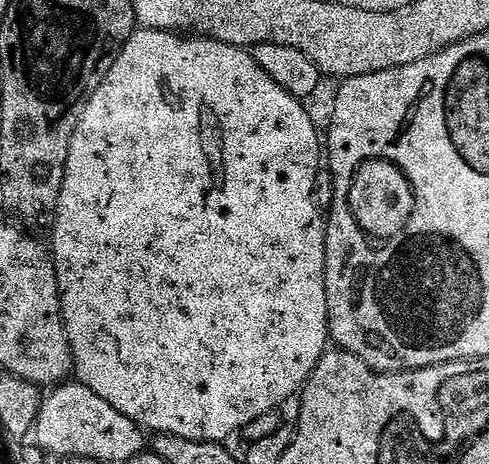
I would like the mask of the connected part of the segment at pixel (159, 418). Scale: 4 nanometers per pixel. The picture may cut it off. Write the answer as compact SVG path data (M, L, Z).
M138 29L138 30L135 30L135 32L134 32L134 34L133 34L133 35L131 35L131 36L130 36L130 38L129 38L129 39L127 39L127 40L126 40L126 42L125 42L125 43L123 43L123 45L122 45L122 50L121 50L121 51L119 51L119 52L117 52L117 55L116 55L116 58L115 58L115 59L118 59L118 60L116 60L116 61L115 61L115 63L114 63L114 64L112 64L112 65L111 65L111 67L110 67L110 72L108 72L108 73L107 73L107 75L106 75L106 76L104 76L104 77L103 77L103 79L102 79L102 84L100 84L100 85L99 85L99 87L98 87L98 88L96 88L96 89L95 89L95 91L94 91L94 92L92 92L92 91L93 91L93 90L91 90L91 91L90 91L90 92L89 92L89 95L90 95L90 94L91 94L91 95L90 95L90 100L88 100L88 101L87 101L87 103L86 103L86 108L84 108L84 109L83 109L83 111L82 111L82 116L80 116L80 117L79 117L79 119L78 119L78 124L76 124L76 125L75 125L75 127L74 127L74 132L72 132L72 133L71 133L71 135L70 135L70 144L68 144L68 145L67 145L67 147L66 147L66 144L65 144L65 147L64 147L64 166L63 166L63 167L62 167L62 188L61 188L61 189L60 189L60 193L59 193L59 194L58 194L58 201L57 201L57 204L56 204L56 206L55 206L55 207L54 207L54 208L53 208L53 211L52 211L52 216L53 216L53 215L54 215L54 251L53 251L53 247L52 247L52 266L53 266L53 268L54 268L54 274L55 274L55 275L56 275L56 276L57 276L57 281L58 281L58 294L59 294L59 296L60 296L60 306L61 306L61 308L62 308L62 321L63 321L63 324L64 324L64 326L65 326L65 329L66 329L66 340L67 340L67 342L69 342L69 343L70 343L70 353L71 353L71 356L72 356L72 371L73 371L73 374L74 374L74 375L75 375L75 376L76 376L76 379L77 379L77 382L80 382L80 383L83 383L83 385L85 385L85 387L87 387L87 388L88 388L88 389L92 389L92 393L96 393L96 394L97 394L97 395L99 395L99 396L100 396L100 397L104 397L104 401L108 401L108 405L112 405L112 409L116 409L116 410L117 410L117 411L119 411L119 412L120 412L120 413L124 413L124 417L128 417L128 418L129 418L129 419L130 419L130 420L132 420L132 422L133 422L133 423L136 423L136 424L138 424L138 426L139 426L139 427L141 427L141 428L143 428L143 429L145 429L145 430L146 430L146 431L147 431L147 432L150 432L150 433L157 433L157 434L160 434L160 435L175 435L175 436L176 436L176 437L184 437L184 438L185 438L185 439L191 439L191 440L192 440L192 441L200 441L200 442L201 442L201 443L222 443L222 442L223 442L223 441L226 441L226 438L228 438L228 437L229 437L229 435L235 435L235 436L237 436L237 435L238 435L238 434L239 434L239 432L241 432L241 430L242 430L242 428L243 428L243 427L245 427L245 426L246 426L246 424L247 424L247 423L249 423L249 422L250 422L250 420L251 420L251 419L255 419L255 418L256 418L256 417L257 417L257 416L258 416L258 415L263 415L263 414L264 414L264 413L268 413L268 412L269 412L269 411L273 411L273 410L275 410L275 409L278 409L278 408L281 408L281 406L280 406L280 405L281 405L281 403L282 403L282 402L284 402L284 401L285 401L285 399L290 399L290 398L292 398L292 397L293 397L293 395L294 395L294 398L295 398L295 396L297 396L297 395L298 395L298 394L299 394L299 392L301 392L301 390L302 390L302 388L303 388L303 387L305 387L305 386L306 386L306 381L307 381L307 379L309 379L309 377L310 377L310 374L311 374L311 373L313 373L313 371L314 371L314 370L315 370L315 369L316 369L316 365L317 365L317 364L318 364L318 362L319 362L319 361L320 361L320 360L321 360L321 359L322 359L322 356L323 356L323 355L325 355L325 354L326 354L326 352L327 352L327 350L328 350L328 340L329 340L329 339L330 339L330 312L329 312L329 311L328 311L328 310L327 310L327 308L326 308L326 225L325 225L325 222L324 222L324 219L323 219L323 216L321 216L321 217L320 217L320 216L318 216L318 207L317 207L317 205L316 205L316 204L314 204L314 186L316 186L316 185L317 185L317 183L318 183L318 161L319 161L319 159L320 159L320 147L319 147L319 145L318 145L318 131L317 131L317 129L316 129L316 128L314 128L314 123L313 123L313 121L312 121L312 120L310 120L310 115L309 115L309 113L308 113L308 112L306 112L306 111L305 111L305 109L304 109L304 108L302 108L302 105L304 105L304 103L303 103L303 100L302 100L302 99L301 99L301 98L294 98L294 97L293 97L293 96L292 96L292 95L290 95L290 94L289 94L289 93L288 93L288 92L286 92L286 91L285 91L285 90L284 90L284 89L282 89L282 88L280 88L280 87L278 87L278 85L277 85L277 83L276 83L276 81L274 81L274 80L272 80L272 79L271 79L271 78L270 78L270 76L269 76L269 75L268 75L268 73L266 73L266 72L265 72L265 71L264 71L264 69L262 69L262 68L261 68L261 67L260 67L260 65L258 65L258 64L257 64L257 61L255 61L255 60L254 60L254 59L253 59L253 57L252 57L252 55L251 55L251 52L250 52L250 51L249 51L249 50L246 50L246 49L243 49L243 48L241 48L241 47L233 47L233 46L232 46L232 45L228 45L228 44L227 44L227 43L221 43L221 42L220 42L220 41L216 41L216 40L215 40L215 39L207 39L207 38L205 38L205 37L183 37L183 36L182 36L182 35L181 35L181 34L178 34L178 33L175 33L175 32L173 32L173 31L151 31L151 30L149 30L149 29Z

